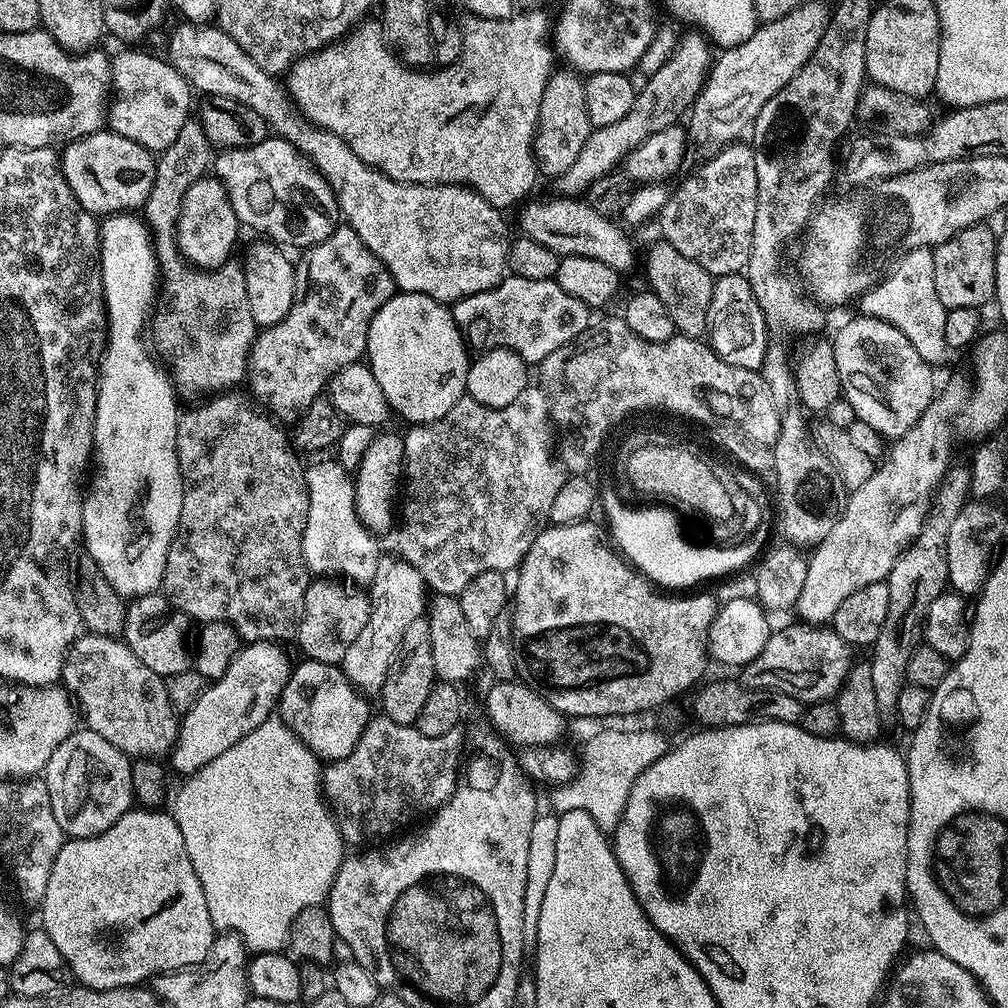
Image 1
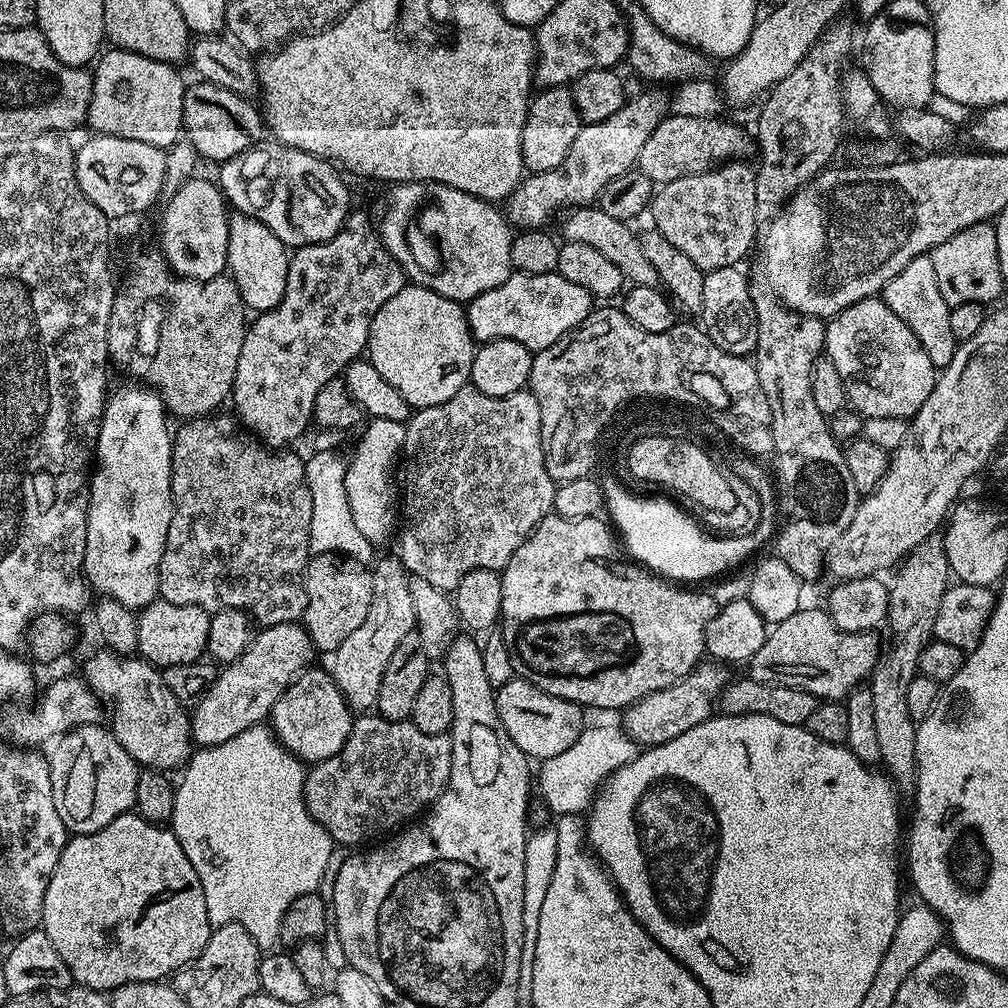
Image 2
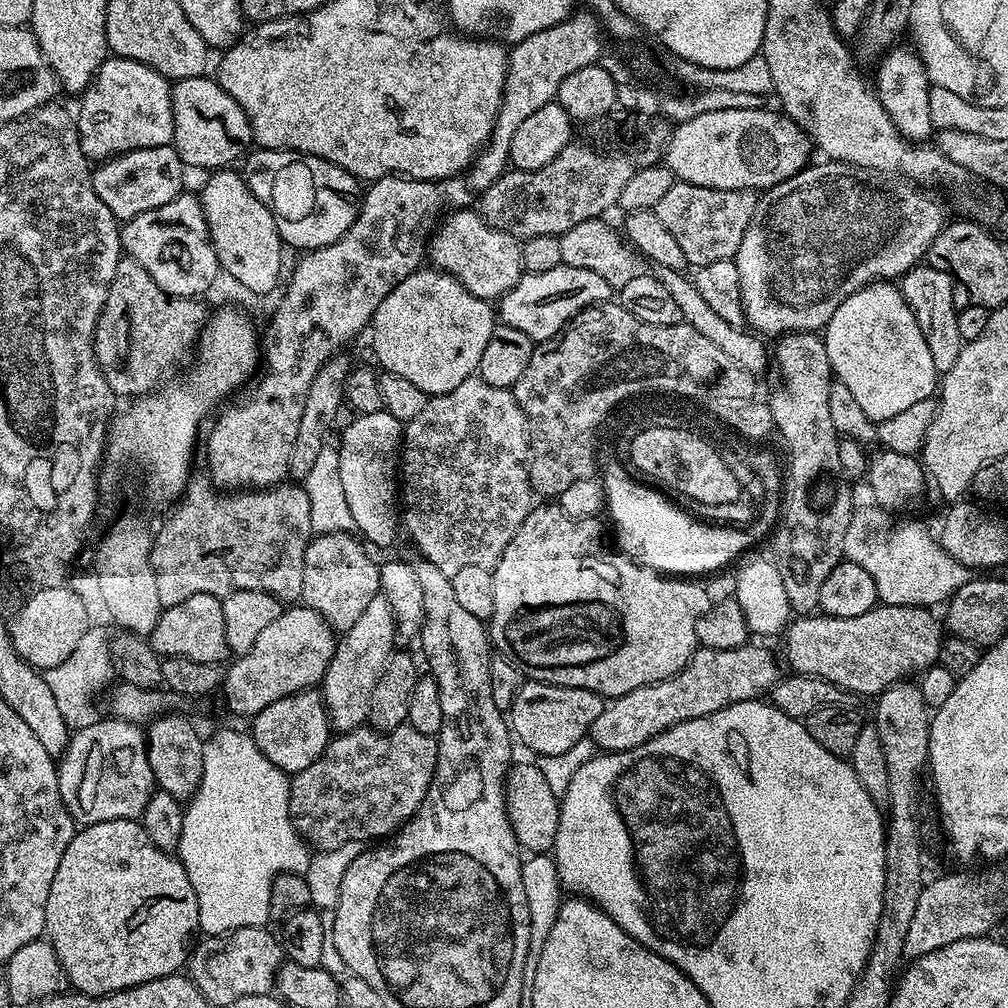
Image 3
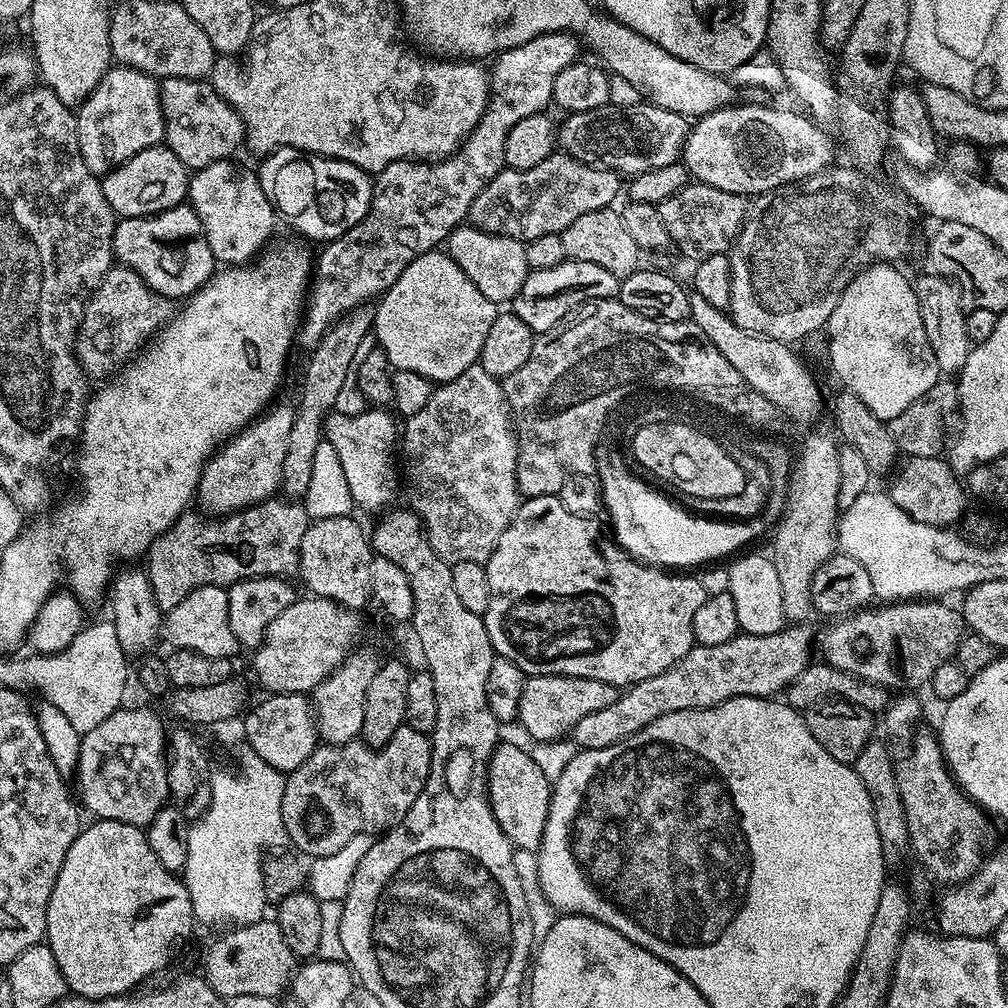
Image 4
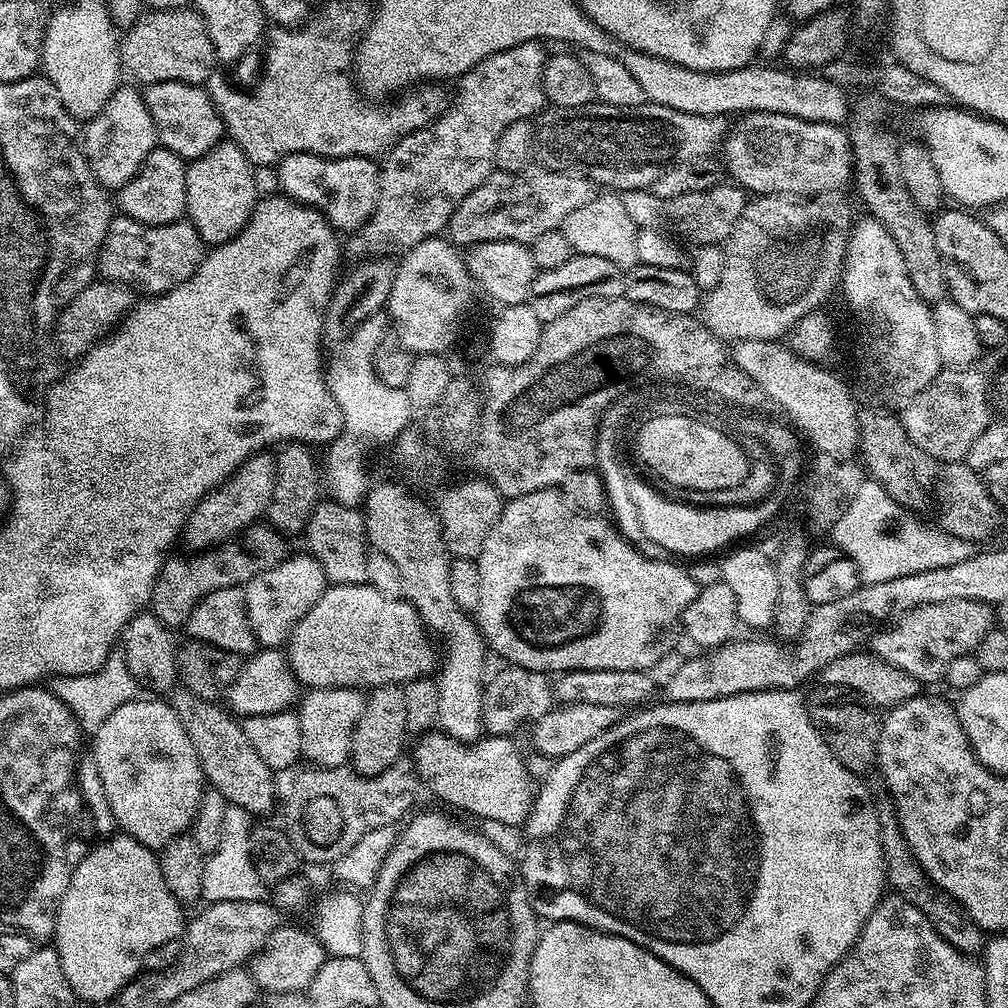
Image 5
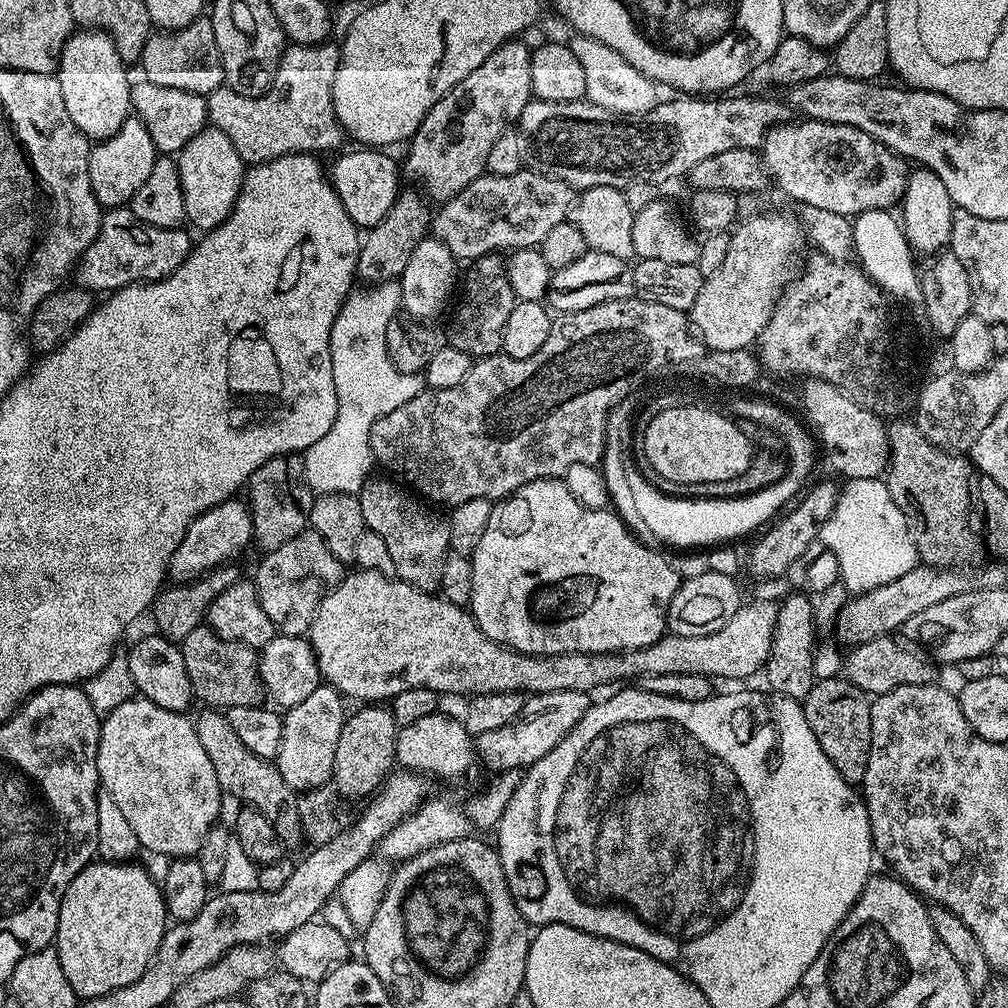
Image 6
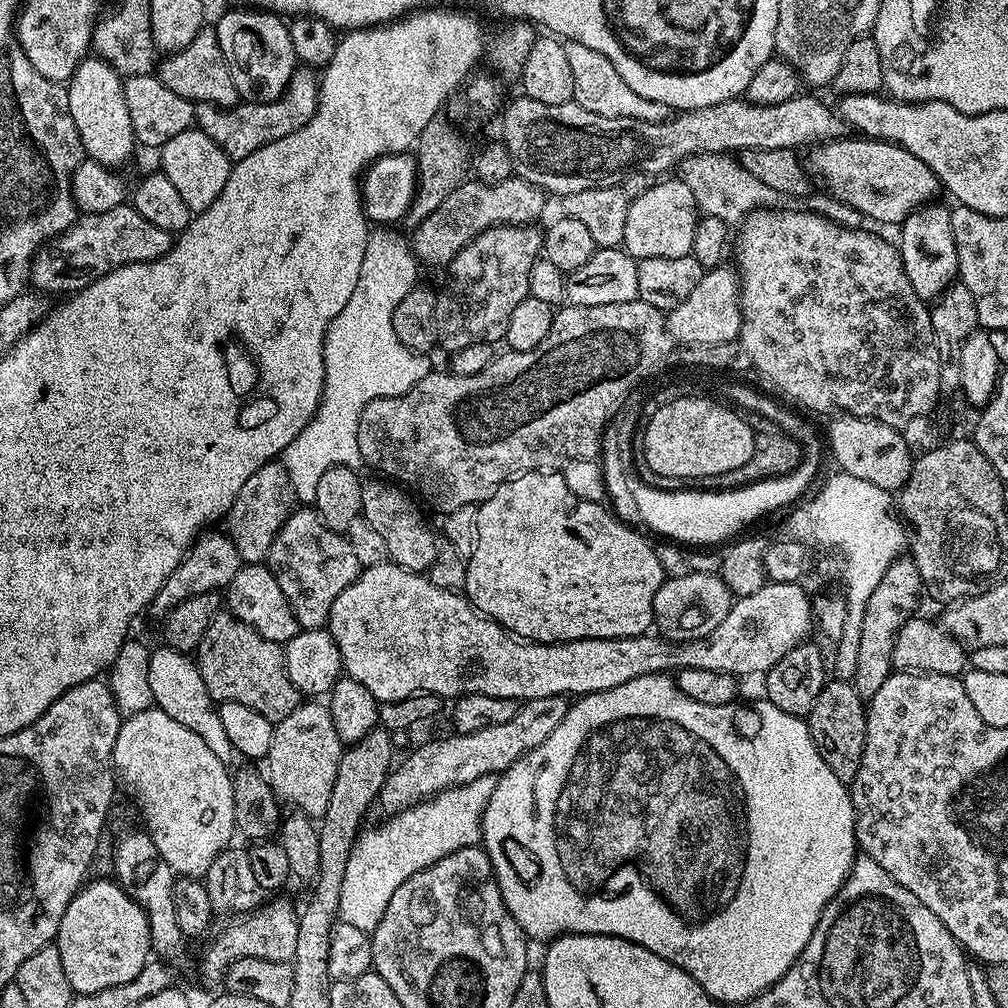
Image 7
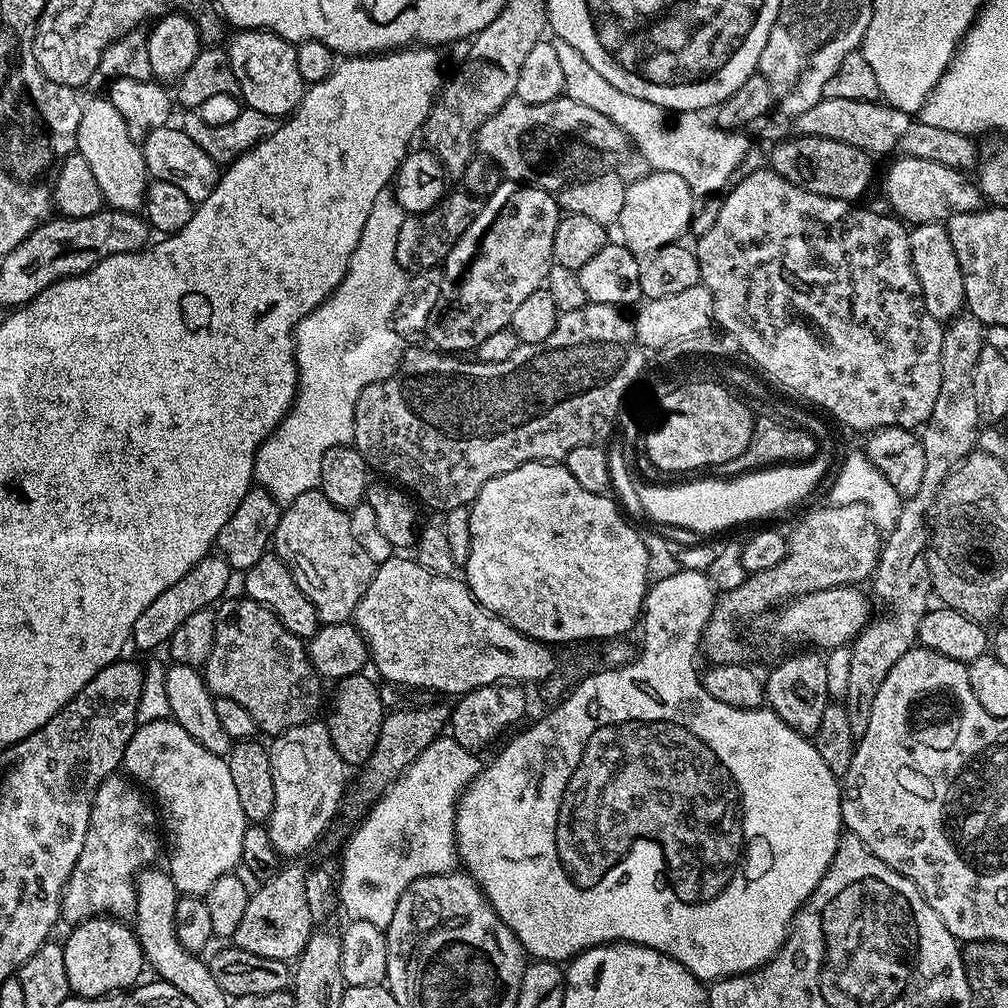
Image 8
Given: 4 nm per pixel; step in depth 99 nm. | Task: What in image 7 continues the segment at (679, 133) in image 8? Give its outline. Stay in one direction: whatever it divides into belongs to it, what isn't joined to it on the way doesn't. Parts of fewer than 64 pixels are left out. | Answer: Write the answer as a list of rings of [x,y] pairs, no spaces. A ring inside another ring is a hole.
[[[564,40],[563,46],[574,82],[572,100],[582,106],[582,110],[590,110],[590,114],[602,114],[602,118],[634,118],[646,122],[669,119],[670,109],[665,104],[642,98],[642,94],[630,90],[630,86],[622,82],[622,76],[618,70],[614,70],[614,66],[610,66],[605,56],[590,50],[588,46],[582,46],[582,42]],[[703,152],[686,157],[678,165],[678,176],[690,186],[690,194],[694,194],[696,207],[703,215],[722,218],[722,222],[730,226],[739,225],[753,208],[772,206],[778,200],[777,192],[723,152]]]

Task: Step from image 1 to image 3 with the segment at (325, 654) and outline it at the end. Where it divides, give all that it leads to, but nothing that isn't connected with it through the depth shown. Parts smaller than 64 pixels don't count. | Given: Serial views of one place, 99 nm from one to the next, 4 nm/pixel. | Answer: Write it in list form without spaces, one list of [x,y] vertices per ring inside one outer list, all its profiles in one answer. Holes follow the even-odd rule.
[[[314,538],[306,546],[302,566],[302,600],[337,633],[343,634],[362,618],[370,598],[380,592],[380,564],[364,553],[365,545],[356,538]]]

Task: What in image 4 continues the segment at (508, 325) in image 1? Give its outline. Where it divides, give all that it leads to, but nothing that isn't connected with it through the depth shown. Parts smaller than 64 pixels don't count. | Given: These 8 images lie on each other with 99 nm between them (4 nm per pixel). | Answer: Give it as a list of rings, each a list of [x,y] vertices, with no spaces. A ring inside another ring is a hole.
[[[566,259],[550,270],[529,271],[522,290],[510,301],[511,311],[516,313],[534,334],[548,332],[561,322],[567,321],[575,313],[579,304],[587,300],[611,300],[620,291],[621,277],[610,274],[594,262],[578,262]]]

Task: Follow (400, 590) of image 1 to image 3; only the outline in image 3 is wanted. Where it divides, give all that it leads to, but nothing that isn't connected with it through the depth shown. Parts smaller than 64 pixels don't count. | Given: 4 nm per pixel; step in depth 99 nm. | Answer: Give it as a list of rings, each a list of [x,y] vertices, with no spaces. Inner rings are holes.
[[[382,594],[370,598],[370,606],[362,610],[362,618],[358,618],[358,622],[354,622],[354,626],[350,626],[350,630],[337,639],[322,681],[324,706],[328,710],[331,727],[337,733],[361,727],[367,721],[374,682],[378,682],[388,657],[397,647],[396,640],[398,641],[396,618],[390,602],[386,602]]]

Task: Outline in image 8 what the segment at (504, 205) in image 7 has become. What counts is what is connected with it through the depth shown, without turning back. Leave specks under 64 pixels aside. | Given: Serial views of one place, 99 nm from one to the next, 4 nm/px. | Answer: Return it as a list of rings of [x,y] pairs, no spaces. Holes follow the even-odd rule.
[[[452,190],[430,210],[405,215],[402,226],[398,230],[397,262],[409,273],[443,265],[454,242],[458,242],[458,238],[462,238],[466,226],[470,226],[470,222],[474,222],[477,209],[477,197],[463,190],[457,190],[457,192]]]

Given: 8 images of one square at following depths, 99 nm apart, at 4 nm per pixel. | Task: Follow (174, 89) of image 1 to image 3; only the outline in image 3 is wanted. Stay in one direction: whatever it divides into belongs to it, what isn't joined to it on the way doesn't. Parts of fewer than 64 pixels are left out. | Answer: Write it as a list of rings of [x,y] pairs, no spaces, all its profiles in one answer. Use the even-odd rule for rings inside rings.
[[[109,55],[108,59],[102,62],[95,78],[84,89],[79,100],[80,116],[78,112],[75,117],[76,128],[80,131],[80,145],[89,161],[103,162],[114,156],[123,156],[125,152],[172,144],[174,138],[172,84],[165,76],[158,74],[158,70],[154,70],[142,62]]]

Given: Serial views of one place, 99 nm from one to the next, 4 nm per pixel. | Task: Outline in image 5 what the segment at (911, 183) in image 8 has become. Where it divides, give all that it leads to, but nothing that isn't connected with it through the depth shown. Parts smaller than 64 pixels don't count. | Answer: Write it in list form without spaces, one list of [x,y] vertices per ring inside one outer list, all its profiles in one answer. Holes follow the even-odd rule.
[[[750,112],[741,115],[739,119],[731,125],[730,131],[724,138],[722,145],[723,167],[726,169],[733,181],[739,187],[747,190],[756,196],[821,196],[824,192],[840,192],[844,187],[851,185],[854,180],[854,169],[852,166],[852,143],[848,140],[847,131],[843,127],[834,124],[823,124],[822,122],[806,122],[802,118],[794,118],[786,114],[778,114],[777,112]]]

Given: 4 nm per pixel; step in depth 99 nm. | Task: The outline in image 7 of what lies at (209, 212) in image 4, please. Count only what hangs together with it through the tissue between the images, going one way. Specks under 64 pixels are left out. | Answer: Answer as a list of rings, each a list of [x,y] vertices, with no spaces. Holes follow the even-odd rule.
[[[195,126],[182,130],[182,134],[170,138],[170,142],[158,149],[158,156],[159,171],[164,172],[166,178],[170,178],[170,182],[176,187],[178,194],[182,194],[186,206],[190,206],[193,214],[202,213],[212,205],[214,198],[222,194],[222,186],[226,186],[232,173],[233,161],[228,159],[222,146],[206,138],[202,129]]]

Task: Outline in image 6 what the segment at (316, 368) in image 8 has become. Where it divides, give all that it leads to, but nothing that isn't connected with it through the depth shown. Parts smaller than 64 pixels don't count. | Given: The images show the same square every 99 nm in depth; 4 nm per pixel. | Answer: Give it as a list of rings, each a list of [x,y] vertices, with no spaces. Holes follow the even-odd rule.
[[[385,280],[382,284],[373,284],[363,289],[365,292],[353,291],[345,300],[338,318],[334,318],[334,326],[330,334],[330,354],[332,355],[332,365],[334,366],[334,390],[338,394],[338,414],[334,418],[334,426],[330,426],[330,430],[326,430],[326,438],[318,438],[318,442],[314,442],[314,446],[305,448],[302,453],[304,459],[304,476],[302,480],[309,489],[313,488],[313,493],[325,496],[331,492],[351,492],[353,494],[359,493],[360,488],[373,475],[374,461],[372,458],[372,451],[370,450],[370,430],[374,426],[374,422],[378,417],[390,414],[390,410],[398,410],[398,406],[402,406],[406,402],[410,402],[410,398],[414,398],[419,392],[425,391],[426,385],[424,377],[418,372],[403,372],[398,370],[390,358],[386,350],[386,326],[390,326],[390,322],[401,311],[402,305],[400,303],[400,286],[396,280]]]

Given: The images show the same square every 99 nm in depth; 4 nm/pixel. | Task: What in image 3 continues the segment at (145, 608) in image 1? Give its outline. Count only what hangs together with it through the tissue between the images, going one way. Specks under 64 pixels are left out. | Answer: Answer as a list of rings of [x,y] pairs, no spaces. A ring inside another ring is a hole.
[[[194,594],[186,598],[186,602],[178,602],[174,606],[163,609],[150,634],[153,652],[161,658],[181,656],[182,658],[194,658],[194,662],[220,664],[223,656],[229,655],[226,626],[222,622],[220,601],[221,597],[218,596]]]

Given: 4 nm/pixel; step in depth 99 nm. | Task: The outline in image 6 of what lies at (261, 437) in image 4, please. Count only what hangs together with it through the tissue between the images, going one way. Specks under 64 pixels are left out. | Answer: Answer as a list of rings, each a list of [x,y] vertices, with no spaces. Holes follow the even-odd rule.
[[[240,498],[223,500],[190,522],[182,542],[178,542],[178,550],[174,550],[170,558],[167,579],[172,584],[188,584],[192,580],[200,580],[207,572],[231,565],[235,561],[232,559],[247,544],[252,543],[252,511],[248,509],[247,503]]]

